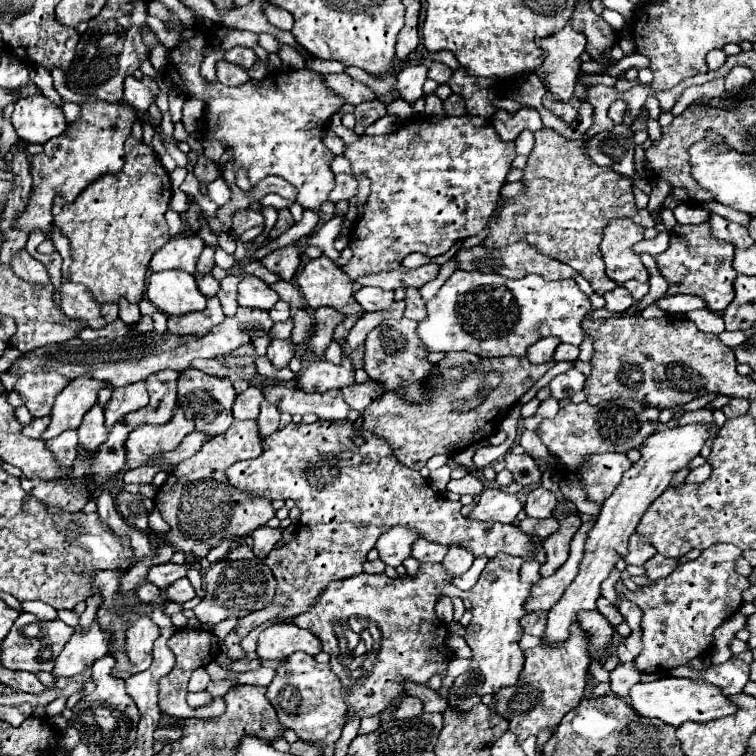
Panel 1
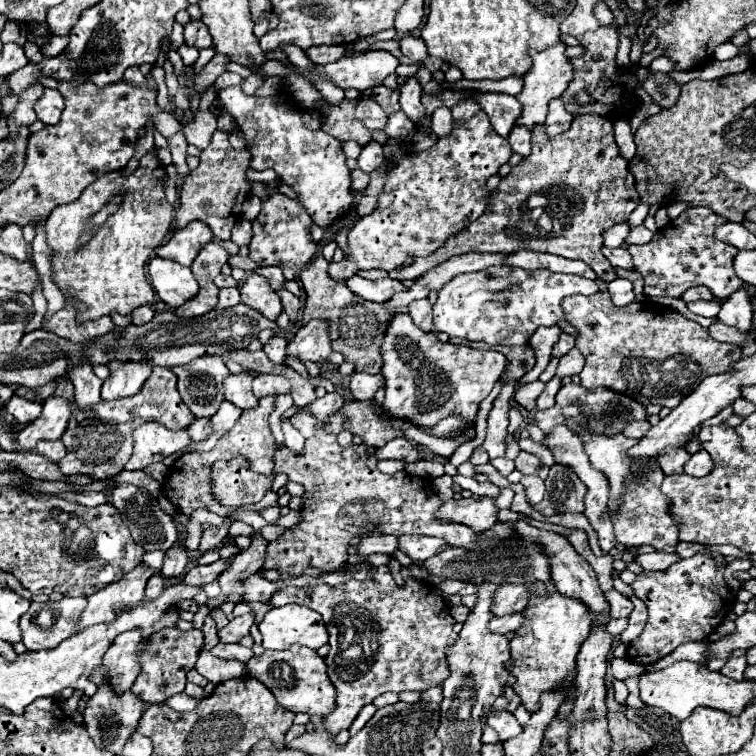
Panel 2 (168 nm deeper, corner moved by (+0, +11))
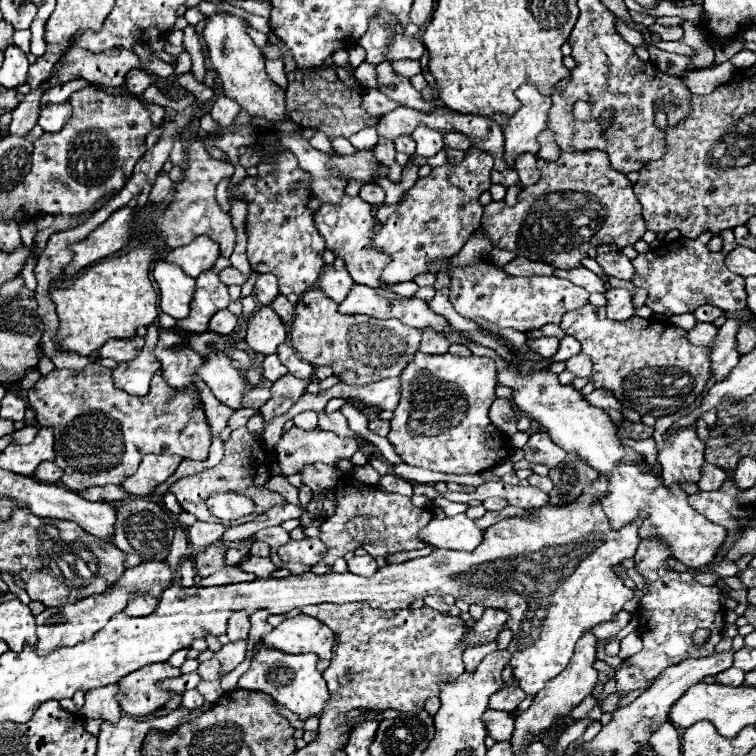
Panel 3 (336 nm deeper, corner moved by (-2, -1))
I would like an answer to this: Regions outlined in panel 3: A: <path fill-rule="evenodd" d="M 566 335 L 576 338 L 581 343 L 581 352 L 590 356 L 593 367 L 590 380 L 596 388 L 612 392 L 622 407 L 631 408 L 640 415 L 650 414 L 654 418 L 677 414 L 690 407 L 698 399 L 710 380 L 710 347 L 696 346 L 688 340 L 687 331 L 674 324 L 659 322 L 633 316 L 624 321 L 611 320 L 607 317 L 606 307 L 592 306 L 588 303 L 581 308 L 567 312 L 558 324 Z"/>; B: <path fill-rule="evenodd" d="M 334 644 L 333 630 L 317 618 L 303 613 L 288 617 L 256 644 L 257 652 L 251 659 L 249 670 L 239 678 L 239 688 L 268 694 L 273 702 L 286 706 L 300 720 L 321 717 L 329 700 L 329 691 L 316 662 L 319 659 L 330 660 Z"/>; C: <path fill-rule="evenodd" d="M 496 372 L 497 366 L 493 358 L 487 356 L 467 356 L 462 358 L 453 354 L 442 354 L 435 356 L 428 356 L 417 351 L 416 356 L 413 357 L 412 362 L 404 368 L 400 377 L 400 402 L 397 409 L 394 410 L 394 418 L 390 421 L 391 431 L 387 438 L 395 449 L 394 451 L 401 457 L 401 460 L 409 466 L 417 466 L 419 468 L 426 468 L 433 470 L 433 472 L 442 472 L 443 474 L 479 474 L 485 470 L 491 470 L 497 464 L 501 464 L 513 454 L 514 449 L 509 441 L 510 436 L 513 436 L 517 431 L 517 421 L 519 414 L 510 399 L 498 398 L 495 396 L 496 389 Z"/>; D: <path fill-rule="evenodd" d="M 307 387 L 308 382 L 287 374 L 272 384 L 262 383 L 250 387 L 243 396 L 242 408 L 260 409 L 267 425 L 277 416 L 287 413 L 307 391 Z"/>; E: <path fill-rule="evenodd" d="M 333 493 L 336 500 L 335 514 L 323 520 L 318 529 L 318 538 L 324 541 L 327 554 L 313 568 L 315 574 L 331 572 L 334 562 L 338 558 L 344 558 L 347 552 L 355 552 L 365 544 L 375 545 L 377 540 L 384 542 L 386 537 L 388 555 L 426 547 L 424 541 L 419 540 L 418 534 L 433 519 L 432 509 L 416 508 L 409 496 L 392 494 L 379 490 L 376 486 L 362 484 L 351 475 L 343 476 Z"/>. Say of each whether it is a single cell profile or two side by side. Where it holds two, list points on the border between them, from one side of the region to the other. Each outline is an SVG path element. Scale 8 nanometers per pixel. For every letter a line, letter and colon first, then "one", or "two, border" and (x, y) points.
A: one
B: two, border (261, 643), (276, 647), (287, 653), (312, 652), (319, 658)
C: two, border (496, 397), (489, 406), (488, 418), (500, 431), (509, 437)
D: two, border (270, 384), (269, 398), (260, 409)
E: one

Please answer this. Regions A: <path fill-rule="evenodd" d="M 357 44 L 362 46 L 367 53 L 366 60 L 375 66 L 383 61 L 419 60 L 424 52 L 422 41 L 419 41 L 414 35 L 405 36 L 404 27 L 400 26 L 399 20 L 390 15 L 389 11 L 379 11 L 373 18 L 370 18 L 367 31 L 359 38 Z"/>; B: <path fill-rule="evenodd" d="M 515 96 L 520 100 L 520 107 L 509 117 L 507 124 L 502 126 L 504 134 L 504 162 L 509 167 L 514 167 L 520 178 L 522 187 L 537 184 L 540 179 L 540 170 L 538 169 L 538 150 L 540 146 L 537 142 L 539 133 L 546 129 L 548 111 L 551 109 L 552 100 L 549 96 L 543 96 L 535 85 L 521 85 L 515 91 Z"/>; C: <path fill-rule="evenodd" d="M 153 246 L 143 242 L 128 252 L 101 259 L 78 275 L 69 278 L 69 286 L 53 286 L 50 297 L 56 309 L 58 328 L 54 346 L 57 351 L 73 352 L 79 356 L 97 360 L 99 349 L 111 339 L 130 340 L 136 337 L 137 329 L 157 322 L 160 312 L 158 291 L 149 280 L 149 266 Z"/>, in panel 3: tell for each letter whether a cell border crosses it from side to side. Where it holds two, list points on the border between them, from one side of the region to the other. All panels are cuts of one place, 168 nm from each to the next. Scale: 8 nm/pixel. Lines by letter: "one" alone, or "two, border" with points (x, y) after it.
A: one
B: two, border (535, 155), (528, 152), (521, 154), (513, 162), (514, 166)
C: one

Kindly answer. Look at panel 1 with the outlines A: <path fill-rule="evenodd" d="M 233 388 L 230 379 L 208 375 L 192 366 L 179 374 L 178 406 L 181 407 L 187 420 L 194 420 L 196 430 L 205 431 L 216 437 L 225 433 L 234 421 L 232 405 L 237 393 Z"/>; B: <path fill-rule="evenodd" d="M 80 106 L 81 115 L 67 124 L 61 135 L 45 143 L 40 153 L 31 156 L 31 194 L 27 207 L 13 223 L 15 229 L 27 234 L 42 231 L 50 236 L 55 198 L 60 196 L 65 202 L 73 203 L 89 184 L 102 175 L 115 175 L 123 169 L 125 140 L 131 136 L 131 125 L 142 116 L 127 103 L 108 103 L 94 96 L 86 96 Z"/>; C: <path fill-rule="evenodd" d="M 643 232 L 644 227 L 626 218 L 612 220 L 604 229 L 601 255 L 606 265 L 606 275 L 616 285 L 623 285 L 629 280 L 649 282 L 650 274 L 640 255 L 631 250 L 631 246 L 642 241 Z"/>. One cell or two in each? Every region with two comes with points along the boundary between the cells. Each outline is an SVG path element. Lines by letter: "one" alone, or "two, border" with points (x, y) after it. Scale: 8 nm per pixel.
A: one
B: one
C: one

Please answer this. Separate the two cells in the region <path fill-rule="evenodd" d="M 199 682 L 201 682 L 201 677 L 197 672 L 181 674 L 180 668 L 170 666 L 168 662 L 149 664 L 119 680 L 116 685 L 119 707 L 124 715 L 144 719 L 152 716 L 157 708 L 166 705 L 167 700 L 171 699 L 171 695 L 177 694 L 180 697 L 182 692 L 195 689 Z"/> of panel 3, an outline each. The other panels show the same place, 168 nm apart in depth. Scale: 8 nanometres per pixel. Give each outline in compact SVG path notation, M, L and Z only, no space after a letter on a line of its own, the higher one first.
M168 662L149 664L119 680L118 702L124 715L144 719L152 716L171 699L172 692L158 686L159 681L182 675L180 668Z
M191 672L191 674L182 674L177 677L163 679L159 681L158 686L180 697L182 692L195 689L199 682L201 682L199 673Z

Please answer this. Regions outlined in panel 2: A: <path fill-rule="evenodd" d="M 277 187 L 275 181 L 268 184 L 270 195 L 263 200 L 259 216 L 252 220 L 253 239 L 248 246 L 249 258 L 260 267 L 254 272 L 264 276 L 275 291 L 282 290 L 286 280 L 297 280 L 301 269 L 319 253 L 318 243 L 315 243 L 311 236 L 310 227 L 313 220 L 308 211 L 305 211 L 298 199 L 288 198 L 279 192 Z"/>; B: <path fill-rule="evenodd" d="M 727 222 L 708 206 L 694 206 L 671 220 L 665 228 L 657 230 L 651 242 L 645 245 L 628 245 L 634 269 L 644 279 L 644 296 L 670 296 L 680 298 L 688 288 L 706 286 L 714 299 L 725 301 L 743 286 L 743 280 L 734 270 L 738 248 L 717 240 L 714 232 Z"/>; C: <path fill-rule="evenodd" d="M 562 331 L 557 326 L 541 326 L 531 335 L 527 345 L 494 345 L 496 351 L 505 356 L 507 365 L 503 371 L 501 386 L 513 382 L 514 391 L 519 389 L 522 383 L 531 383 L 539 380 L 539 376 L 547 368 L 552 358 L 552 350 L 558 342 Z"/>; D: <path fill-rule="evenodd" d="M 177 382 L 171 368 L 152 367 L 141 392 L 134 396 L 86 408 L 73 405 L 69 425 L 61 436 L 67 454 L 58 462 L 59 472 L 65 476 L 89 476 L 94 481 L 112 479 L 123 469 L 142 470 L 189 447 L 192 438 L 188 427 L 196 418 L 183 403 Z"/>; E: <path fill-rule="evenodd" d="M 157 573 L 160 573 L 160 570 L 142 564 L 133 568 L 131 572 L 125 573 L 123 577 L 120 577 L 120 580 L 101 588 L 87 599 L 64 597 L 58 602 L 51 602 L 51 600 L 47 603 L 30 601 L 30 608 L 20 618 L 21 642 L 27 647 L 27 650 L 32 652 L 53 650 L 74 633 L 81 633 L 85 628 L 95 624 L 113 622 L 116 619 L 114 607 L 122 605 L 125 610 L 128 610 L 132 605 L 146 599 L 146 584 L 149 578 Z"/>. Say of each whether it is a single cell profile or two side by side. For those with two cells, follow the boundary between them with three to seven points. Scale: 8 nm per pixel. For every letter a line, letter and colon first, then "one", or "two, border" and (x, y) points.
A: two, border (260, 267), (277, 265), (286, 279)
B: one
C: two, border (528, 342), (533, 350), (535, 363), (529, 371), (514, 383)
D: two, border (187, 428), (169, 430), (160, 422), (144, 421), (132, 432), (133, 447), (124, 468)
E: two, border (86, 599), (85, 605), (74, 625), (74, 632)

